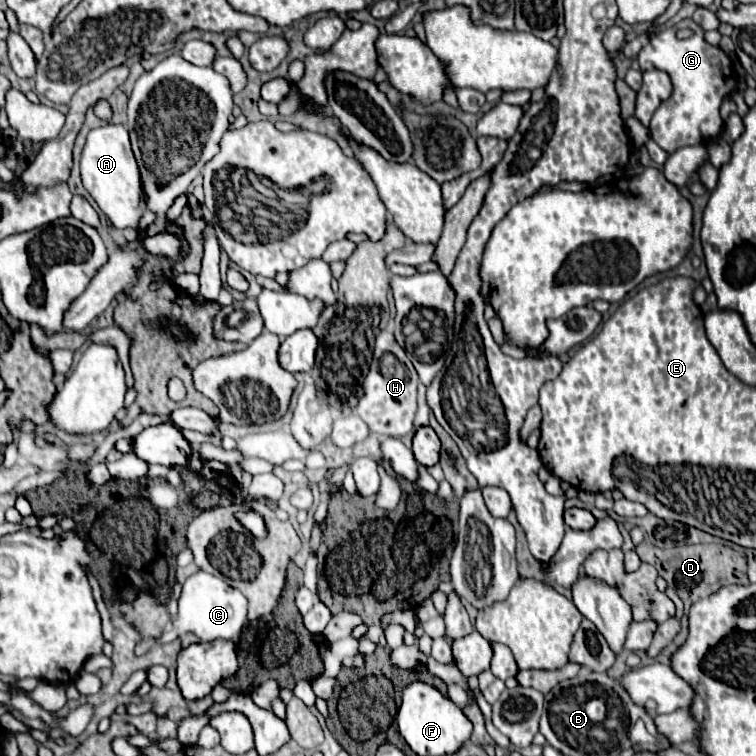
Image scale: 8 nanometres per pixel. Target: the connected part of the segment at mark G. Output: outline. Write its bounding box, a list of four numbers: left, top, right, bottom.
[639,19,737,153]

